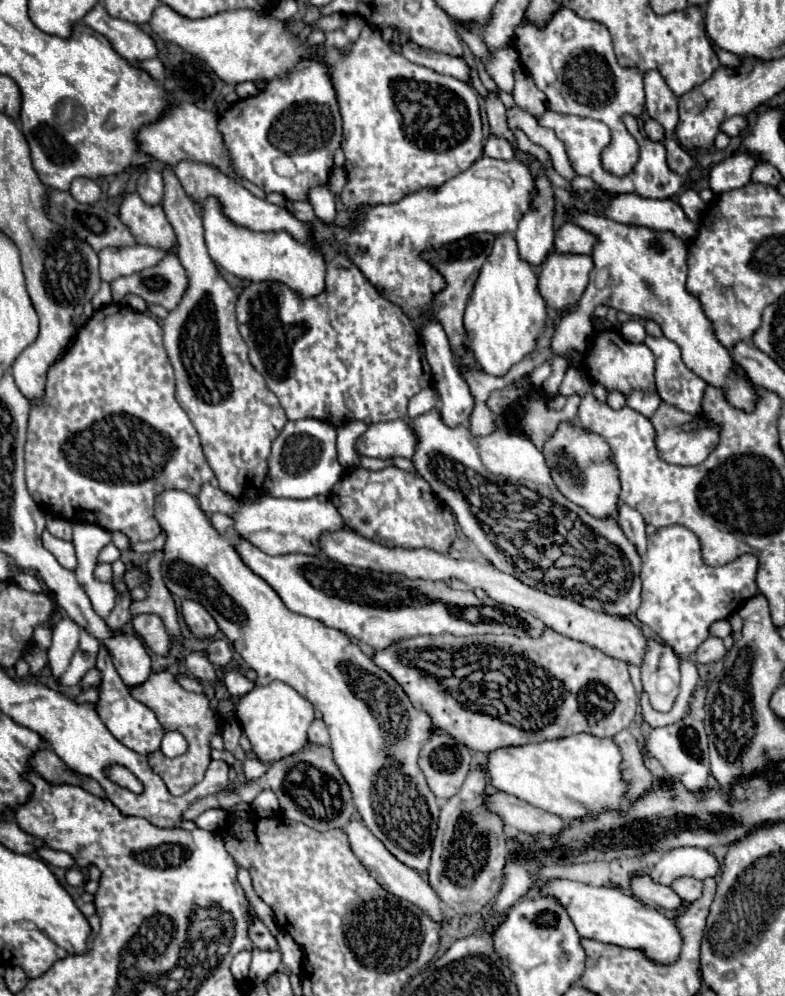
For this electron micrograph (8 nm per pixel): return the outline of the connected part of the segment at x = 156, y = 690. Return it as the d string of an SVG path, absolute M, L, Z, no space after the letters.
M154 672L148 678L148 684L142 684L140 688L132 688L130 692L136 700L146 704L158 716L160 724L166 730L178 730L182 736L186 736L186 740L188 740L188 752L186 754L169 759L160 750L157 750L148 757L148 764L164 780L170 794L180 796L180 794L188 792L188 788L198 784L206 774L206 768L210 764L210 740L212 740L212 736L222 734L220 718L210 708L208 696L186 692L174 680L174 676L170 672Z

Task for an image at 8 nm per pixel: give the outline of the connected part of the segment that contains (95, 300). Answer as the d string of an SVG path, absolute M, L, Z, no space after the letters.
M102 282L99 291L92 298L93 308L99 310L112 303L112 301L112 293L109 283Z

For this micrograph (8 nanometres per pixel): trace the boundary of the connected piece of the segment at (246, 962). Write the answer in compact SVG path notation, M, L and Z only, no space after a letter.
M238 952L232 960L232 974L238 978L238 980L244 980L248 978L248 966L250 966L250 952Z

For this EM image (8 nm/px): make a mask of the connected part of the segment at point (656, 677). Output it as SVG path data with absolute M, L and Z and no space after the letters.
M652 640L652 648L648 648L648 656L644 656L642 684L654 710L668 712L672 708L680 692L678 658L672 648Z

